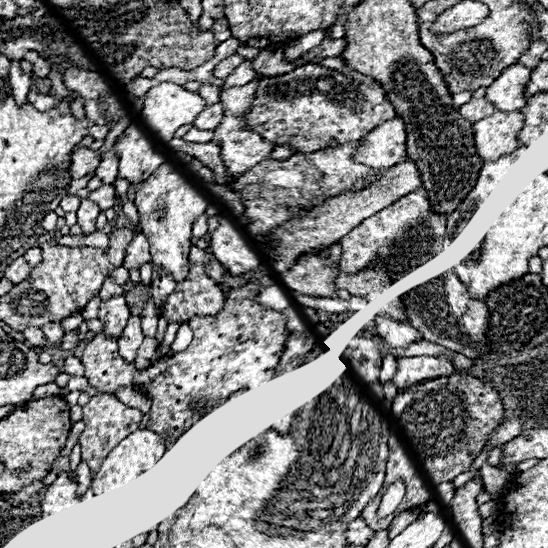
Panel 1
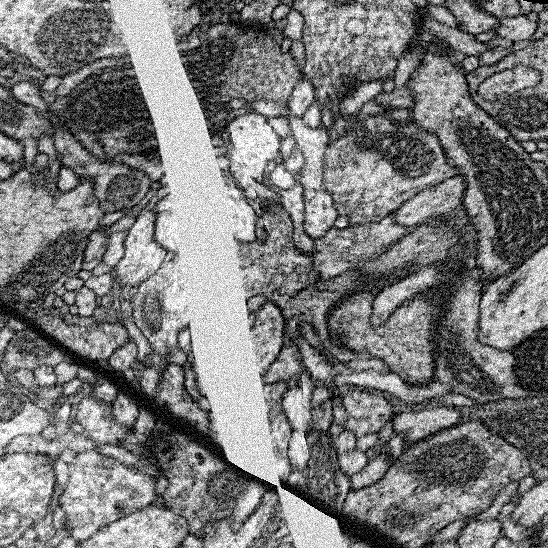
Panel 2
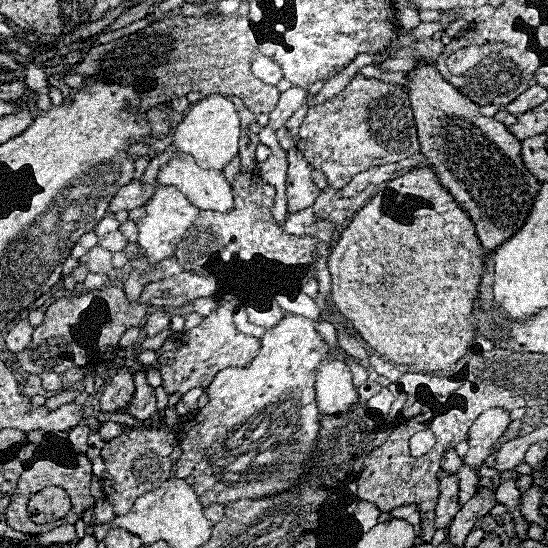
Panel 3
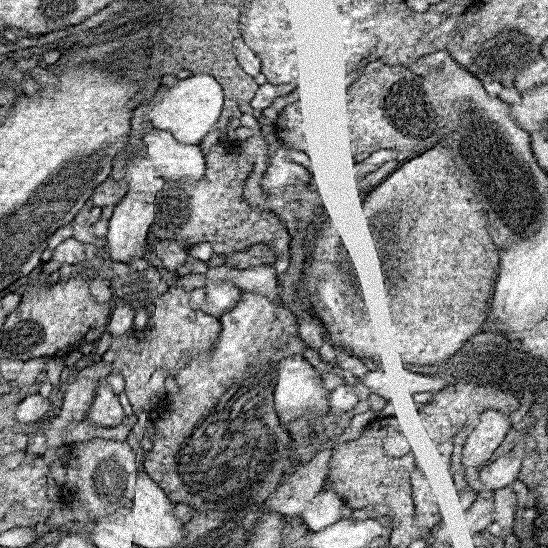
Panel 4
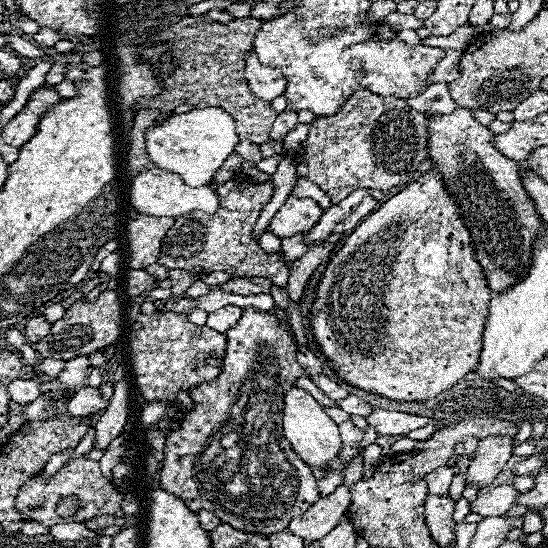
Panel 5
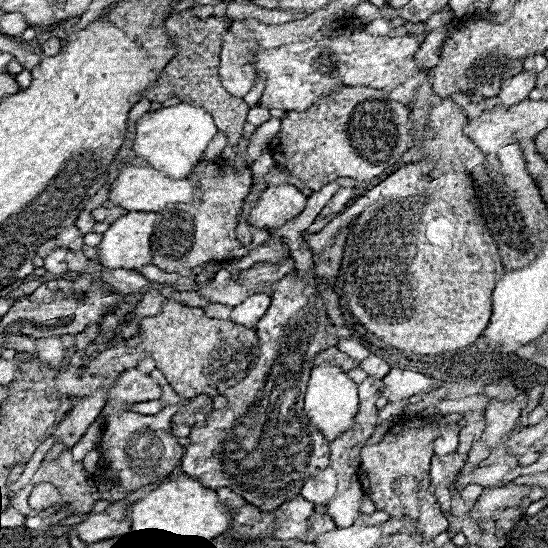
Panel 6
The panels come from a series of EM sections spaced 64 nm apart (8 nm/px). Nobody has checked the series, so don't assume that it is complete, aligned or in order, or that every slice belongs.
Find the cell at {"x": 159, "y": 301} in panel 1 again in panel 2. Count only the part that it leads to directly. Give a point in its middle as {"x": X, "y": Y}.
{"x": 149, "y": 383}

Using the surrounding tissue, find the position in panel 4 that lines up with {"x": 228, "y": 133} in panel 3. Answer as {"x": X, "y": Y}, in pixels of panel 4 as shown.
{"x": 210, "y": 112}

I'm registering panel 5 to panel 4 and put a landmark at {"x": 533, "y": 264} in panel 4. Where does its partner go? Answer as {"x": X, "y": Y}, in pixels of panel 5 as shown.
{"x": 521, "y": 303}

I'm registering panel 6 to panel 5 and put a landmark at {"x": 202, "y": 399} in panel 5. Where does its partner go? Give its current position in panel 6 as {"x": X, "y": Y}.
{"x": 228, "y": 391}

